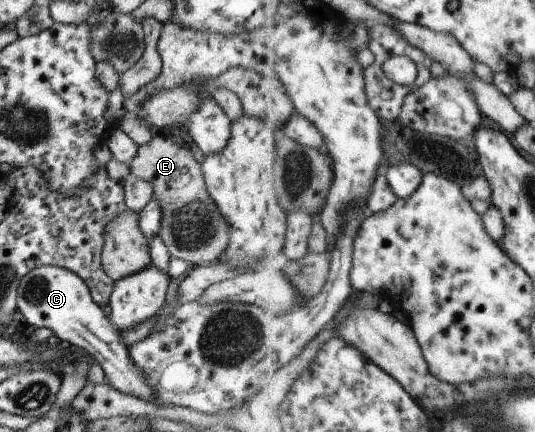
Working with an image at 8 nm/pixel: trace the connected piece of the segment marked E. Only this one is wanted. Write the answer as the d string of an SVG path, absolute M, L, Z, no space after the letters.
M158 133L150 142L138 148L134 159L128 165L130 173L152 186L153 199L158 200L161 205L159 234L172 258L184 259L191 266L205 266L223 257L229 244L231 227L208 193L201 165L194 159L190 148L182 147L164 134Z

